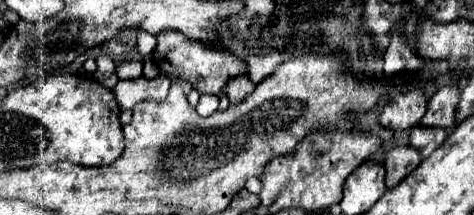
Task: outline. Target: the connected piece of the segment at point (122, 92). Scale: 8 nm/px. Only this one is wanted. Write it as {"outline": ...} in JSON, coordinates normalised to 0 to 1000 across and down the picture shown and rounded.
{"outline":[[[293,358],[276,377],[251,377],[238,423],[255,507],[281,507],[285,479],[306,470],[306,460],[344,470],[352,451],[357,405],[361,405],[357,358],[331,358],[331,367]]]}

